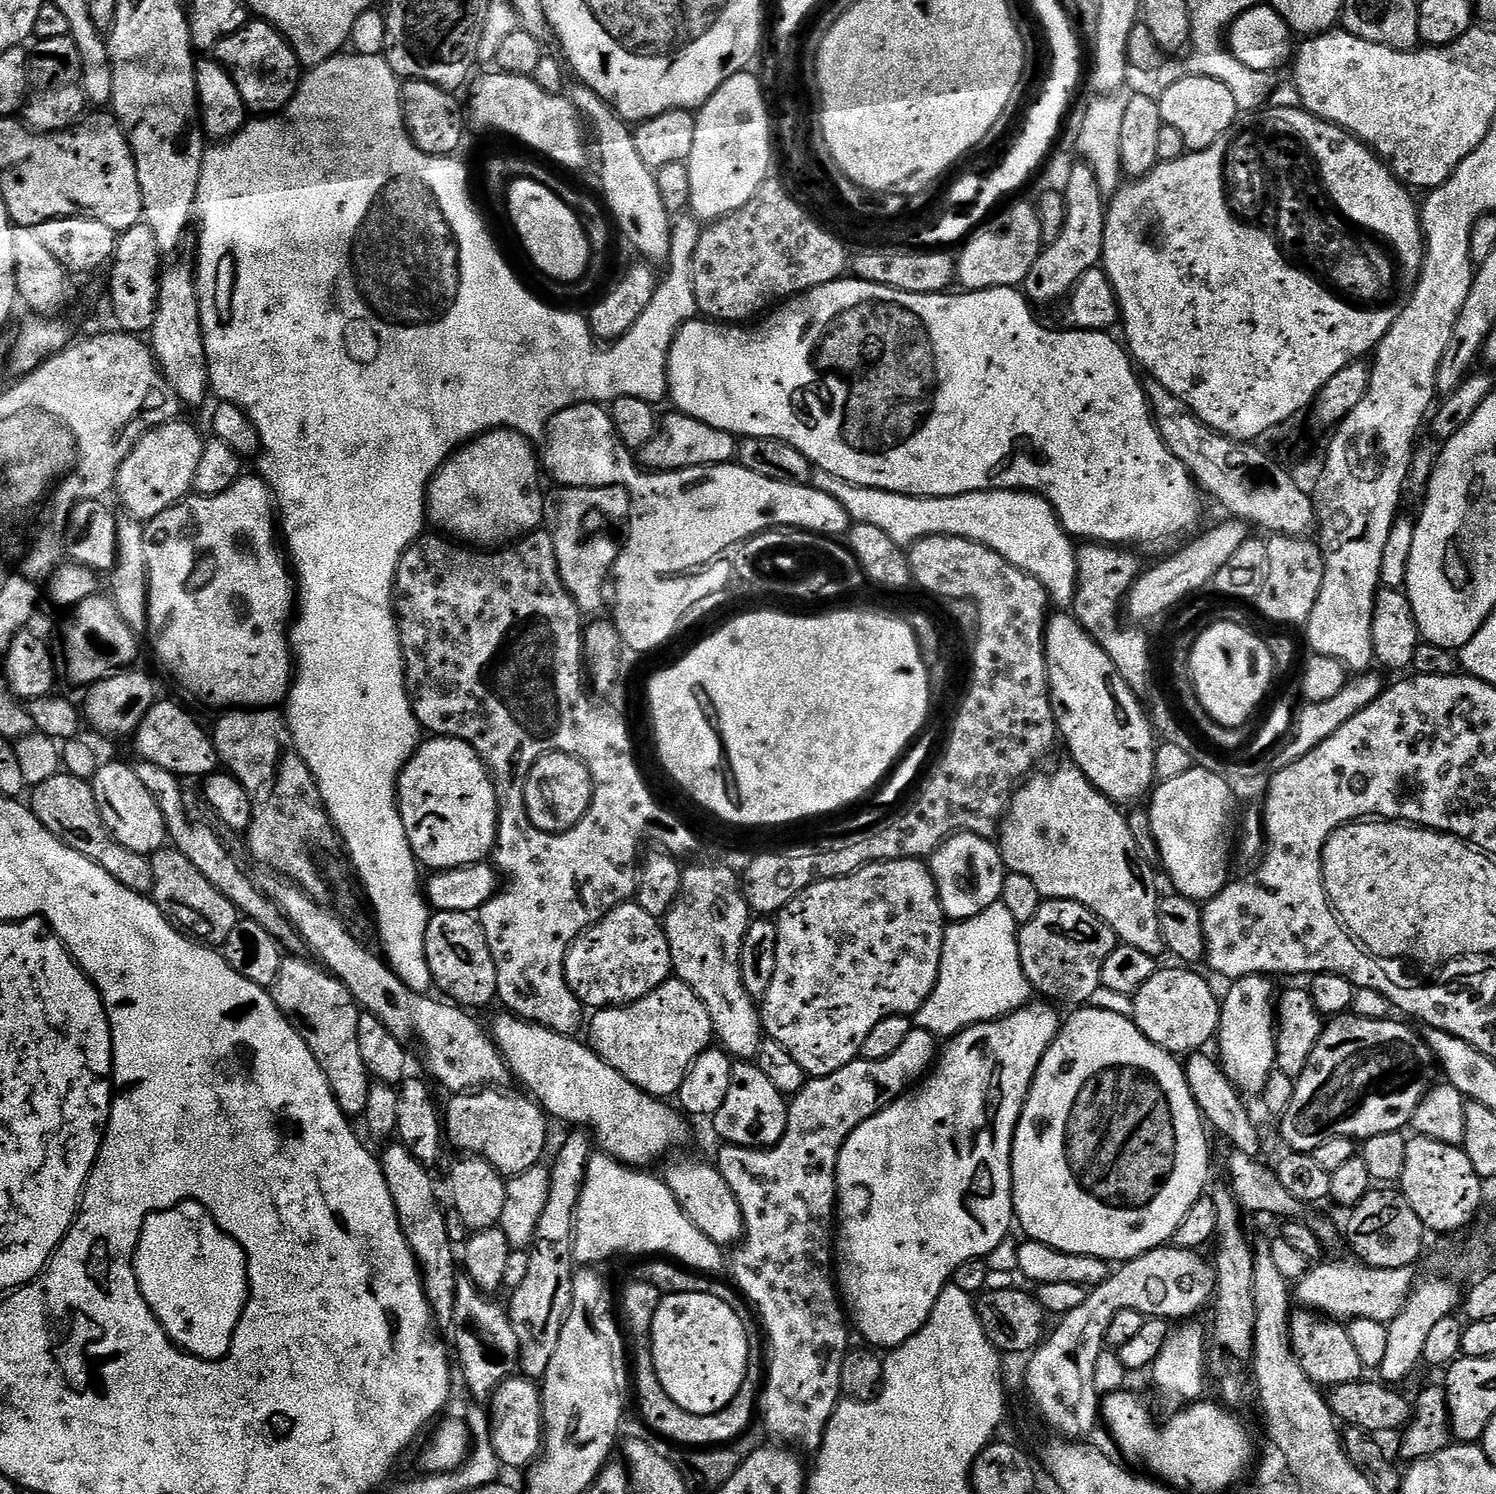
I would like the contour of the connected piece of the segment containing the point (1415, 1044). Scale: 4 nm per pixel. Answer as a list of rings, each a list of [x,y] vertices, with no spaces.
[[[1355,1014],[1332,1018],[1324,1025],[1324,1033],[1318,1038],[1314,1054],[1300,1076],[1295,1077],[1294,1098],[1290,1098],[1290,1110],[1279,1117],[1280,1132],[1287,1147],[1293,1152],[1312,1152],[1326,1138],[1345,1136],[1357,1142],[1374,1138],[1378,1134],[1390,1134],[1407,1129],[1414,1110],[1432,1088],[1438,1076],[1438,1065],[1430,1046],[1419,1031],[1399,1024],[1396,1018],[1371,1020]]]

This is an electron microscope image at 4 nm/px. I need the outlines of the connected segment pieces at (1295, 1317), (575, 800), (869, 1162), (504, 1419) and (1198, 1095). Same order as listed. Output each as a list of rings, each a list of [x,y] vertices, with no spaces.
[[[1296,1310],[1293,1311],[1288,1323],[1288,1332],[1292,1335],[1292,1349],[1302,1366],[1302,1370],[1306,1370],[1310,1382],[1314,1382],[1317,1388],[1327,1390],[1334,1386],[1352,1384],[1365,1375],[1366,1370],[1358,1358],[1358,1353],[1354,1351],[1353,1344],[1350,1343],[1350,1334],[1343,1323],[1332,1318],[1325,1318],[1311,1310]]]
[[[565,752],[543,753],[535,761],[524,786],[524,808],[530,822],[551,836],[562,836],[580,827],[588,819],[595,799],[596,783],[592,771],[577,756]]]
[[[1029,1003],[1009,1016],[1001,1016],[998,1020],[987,1020],[984,1024],[976,1024],[965,1028],[957,1036],[947,1041],[948,1049],[941,1051],[934,1070],[925,1075],[922,1083],[911,1094],[905,1094],[899,1100],[889,1104],[876,1116],[863,1120],[852,1131],[850,1138],[840,1151],[838,1170],[836,1171],[836,1195],[838,1197],[838,1239],[834,1244],[834,1275],[846,1305],[847,1315],[851,1323],[865,1336],[867,1343],[876,1350],[891,1350],[902,1342],[914,1338],[926,1320],[930,1318],[930,1310],[934,1310],[934,1302],[938,1302],[938,1294],[947,1288],[952,1276],[962,1266],[962,1262],[970,1262],[986,1258],[1004,1240],[1009,1239],[1008,1227],[1013,1227],[1012,1211],[1012,1139],[1016,1133],[1016,1124],[1020,1120],[1020,1111],[1032,1089],[1032,1079],[1036,1077],[1038,1066],[1052,1044],[1052,1039],[1060,1033],[1062,1016],[1059,1016],[1047,1003]]]
[[[523,1374],[509,1376],[508,1380],[492,1395],[490,1427],[497,1461],[505,1469],[531,1468],[544,1451],[544,1397],[541,1385],[535,1380],[529,1380]]]
[[[1201,1050],[1191,1053],[1183,1061],[1186,1082],[1190,1086],[1190,1094],[1194,1094],[1194,1102],[1200,1107],[1200,1115],[1213,1129],[1217,1128],[1226,1139],[1232,1142],[1235,1151],[1247,1156],[1259,1157],[1260,1132],[1244,1105],[1245,1097],[1234,1082],[1228,1080],[1228,1075],[1220,1067],[1220,1061],[1215,1055],[1207,1056],[1207,1051]]]

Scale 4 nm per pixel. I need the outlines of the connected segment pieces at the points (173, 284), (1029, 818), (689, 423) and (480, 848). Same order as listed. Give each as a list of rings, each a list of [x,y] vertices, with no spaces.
[[[191,263],[176,264],[160,277],[158,306],[150,333],[150,347],[156,358],[156,365],[180,399],[181,405],[188,407],[189,404],[190,407],[196,408],[204,399],[209,399],[208,363],[200,321],[200,295],[196,293],[194,268]]]
[[[1065,762],[1061,768],[1056,768],[1053,772],[1046,773],[1045,776],[1039,776],[1039,774],[1033,775],[1017,791],[1016,795],[1012,797],[1012,806],[1008,810],[1008,815],[999,833],[998,847],[1000,855],[1004,857],[1005,869],[1008,872],[1017,872],[1018,874],[1023,874],[1026,878],[1030,878],[1030,882],[1034,882],[1034,886],[1038,886],[1041,897],[1049,900],[1073,900],[1078,902],[1082,906],[1089,908],[1095,916],[1102,918],[1102,922],[1106,922],[1106,926],[1110,926],[1110,930],[1114,930],[1119,943],[1129,944],[1157,958],[1165,955],[1166,949],[1162,936],[1162,926],[1160,925],[1162,892],[1156,889],[1156,872],[1152,869],[1153,865],[1142,854],[1142,850],[1138,850],[1138,842],[1134,842],[1134,834],[1130,834],[1127,815],[1113,801],[1109,800],[1107,796],[1101,794],[1086,778],[1086,774],[1082,774],[1082,770],[1077,768],[1075,764]]]
[[[679,410],[673,411],[673,416],[664,416],[660,425],[660,431],[656,437],[642,449],[642,460],[649,469],[657,472],[673,472],[679,468],[708,468],[712,464],[731,464],[738,456],[738,440],[730,432],[723,432],[706,422],[702,422],[697,416],[688,416]]]
[[[452,736],[425,739],[400,773],[398,803],[402,826],[406,826],[406,838],[410,838],[412,852],[425,869],[451,872],[455,868],[471,868],[485,863],[493,855],[496,832],[500,829],[496,782],[479,754],[466,741],[456,740]]]

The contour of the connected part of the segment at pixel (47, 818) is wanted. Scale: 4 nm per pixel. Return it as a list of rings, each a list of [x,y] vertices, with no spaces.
[[[57,774],[46,782],[35,785],[36,792],[30,799],[32,813],[70,850],[76,850],[90,862],[102,866],[110,878],[114,878],[122,886],[130,891],[137,892],[139,896],[148,896],[154,886],[154,870],[152,861],[147,856],[139,856],[130,850],[126,850],[108,832],[108,827],[102,822],[102,814],[98,810],[98,802],[94,798],[94,790],[91,783],[77,776]]]

